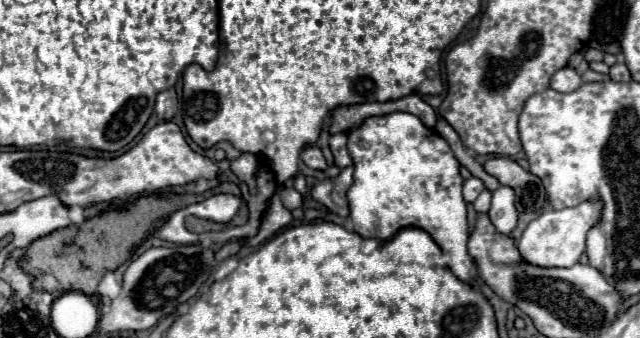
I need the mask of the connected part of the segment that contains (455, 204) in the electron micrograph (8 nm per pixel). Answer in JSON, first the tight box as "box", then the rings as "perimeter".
{"box":[347,112,473,284],"perimeter":[[[393,112],[385,116],[371,116],[361,122],[361,126],[347,130],[347,148],[353,158],[353,184],[347,190],[349,200],[349,218],[353,222],[353,230],[363,238],[391,238],[397,230],[405,226],[423,228],[431,234],[431,238],[439,244],[443,254],[449,258],[447,266],[451,272],[463,280],[473,284],[471,268],[473,260],[467,256],[467,204],[461,196],[463,178],[459,174],[459,162],[453,156],[449,144],[431,128],[427,128],[417,116],[405,112]]]}

